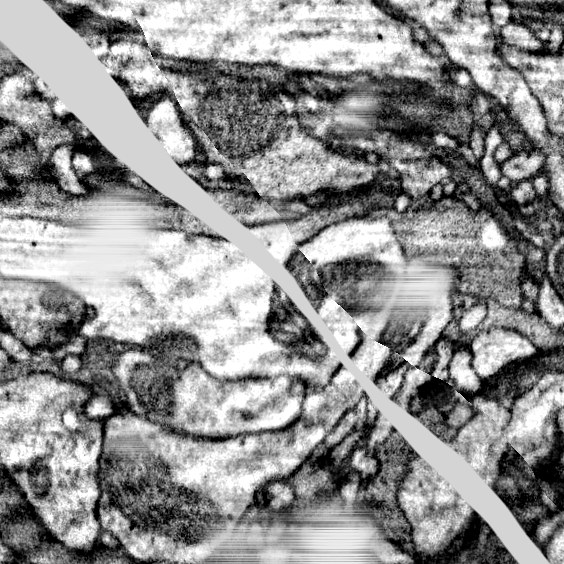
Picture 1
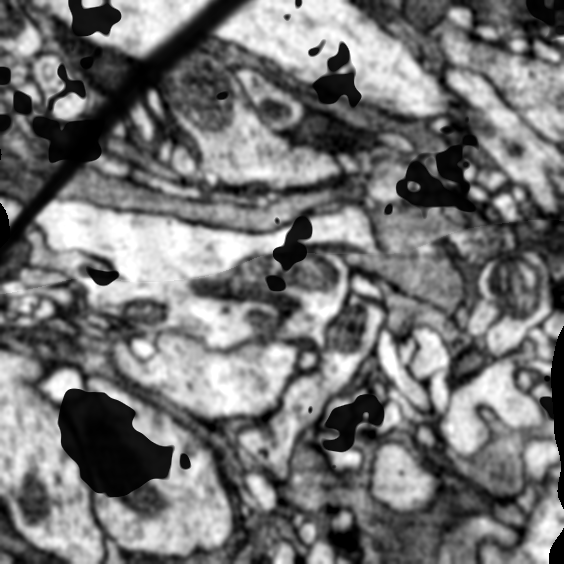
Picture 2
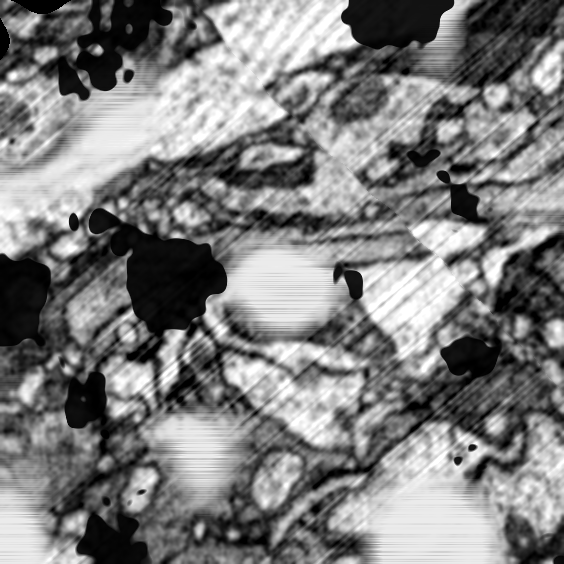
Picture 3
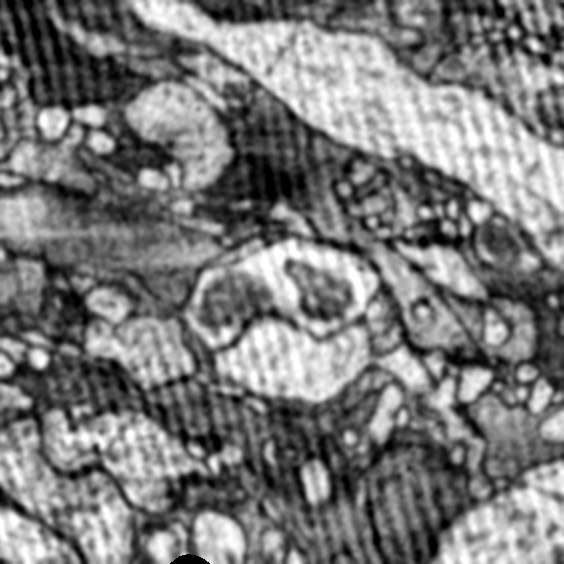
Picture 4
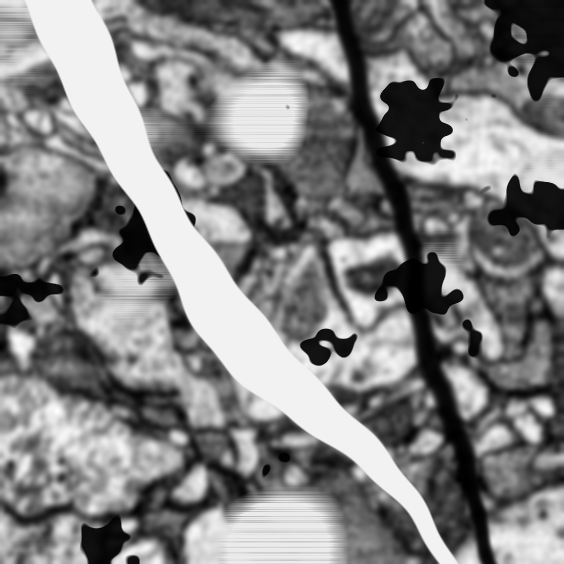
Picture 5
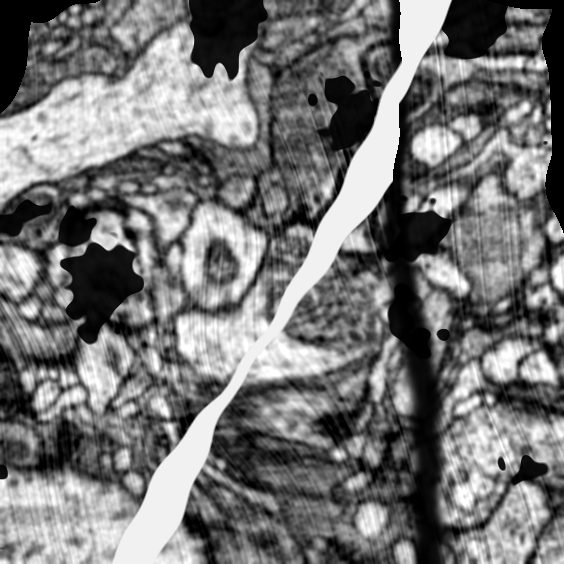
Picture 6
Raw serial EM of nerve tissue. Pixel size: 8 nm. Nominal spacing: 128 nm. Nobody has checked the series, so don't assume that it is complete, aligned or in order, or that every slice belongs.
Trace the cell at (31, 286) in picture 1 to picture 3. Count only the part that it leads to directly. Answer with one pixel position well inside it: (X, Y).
(465, 270)

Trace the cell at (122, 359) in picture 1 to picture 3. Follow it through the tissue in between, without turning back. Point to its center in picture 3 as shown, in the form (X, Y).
(316, 409)

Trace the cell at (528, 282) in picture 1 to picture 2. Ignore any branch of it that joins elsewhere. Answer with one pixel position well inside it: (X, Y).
(461, 316)

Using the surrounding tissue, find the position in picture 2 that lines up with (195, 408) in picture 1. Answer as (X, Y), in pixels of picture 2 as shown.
(168, 381)

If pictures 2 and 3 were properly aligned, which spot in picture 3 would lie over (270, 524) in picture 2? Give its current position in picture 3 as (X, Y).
(272, 542)

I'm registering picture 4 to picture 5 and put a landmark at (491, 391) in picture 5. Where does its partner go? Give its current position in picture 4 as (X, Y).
(500, 374)

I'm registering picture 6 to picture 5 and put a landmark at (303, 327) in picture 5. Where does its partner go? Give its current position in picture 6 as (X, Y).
(339, 339)

